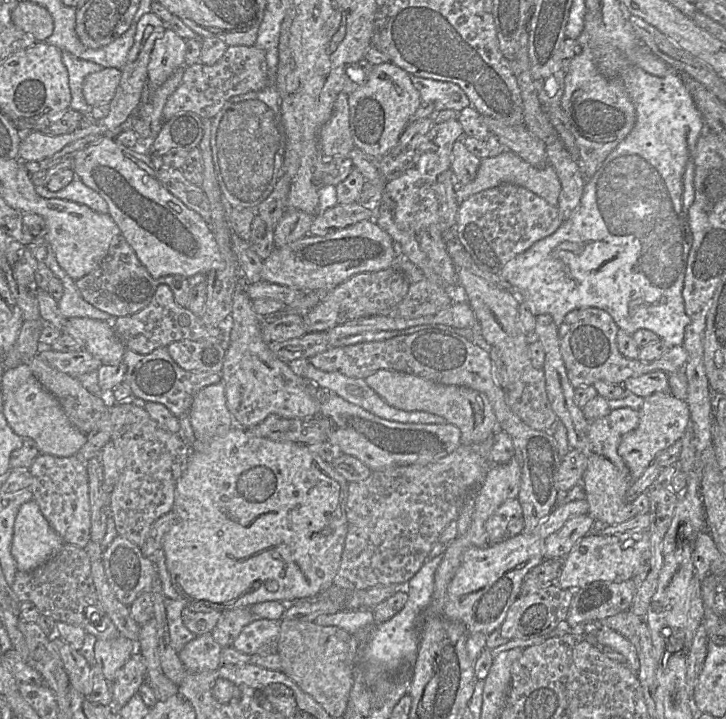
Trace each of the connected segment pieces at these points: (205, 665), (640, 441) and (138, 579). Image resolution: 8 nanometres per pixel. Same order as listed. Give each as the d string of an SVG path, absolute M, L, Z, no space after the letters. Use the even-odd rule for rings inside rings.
M209 633L188 642L178 655L188 672L201 673L216 670L222 665L222 648Z
M655 392L645 397L638 412L638 426L621 438L617 449L629 469L632 481L640 478L656 455L676 443L691 424L687 402L675 398L669 392Z
M117 535L103 553L108 583L117 599L130 606L143 592L151 592L158 572L153 561L146 558L140 547Z

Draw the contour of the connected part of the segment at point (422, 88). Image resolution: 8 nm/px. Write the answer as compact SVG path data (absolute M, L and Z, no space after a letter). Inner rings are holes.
M410 76L413 86L420 93L421 100L434 105L435 112L455 110L460 112L470 106L465 92L456 84L433 79Z

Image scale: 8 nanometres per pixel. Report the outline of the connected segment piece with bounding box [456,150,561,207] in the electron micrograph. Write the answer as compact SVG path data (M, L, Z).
M504 150L495 157L481 159L475 178L465 185L457 185L457 201L460 205L471 195L502 184L514 184L524 187L547 201L551 206L558 206L561 184L554 168L551 165L547 165L544 168L536 168L509 150Z

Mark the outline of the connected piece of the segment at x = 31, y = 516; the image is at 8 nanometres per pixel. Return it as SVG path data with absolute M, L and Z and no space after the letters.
M35 500L21 506L15 520L11 549L18 571L34 570L59 552L65 544Z

